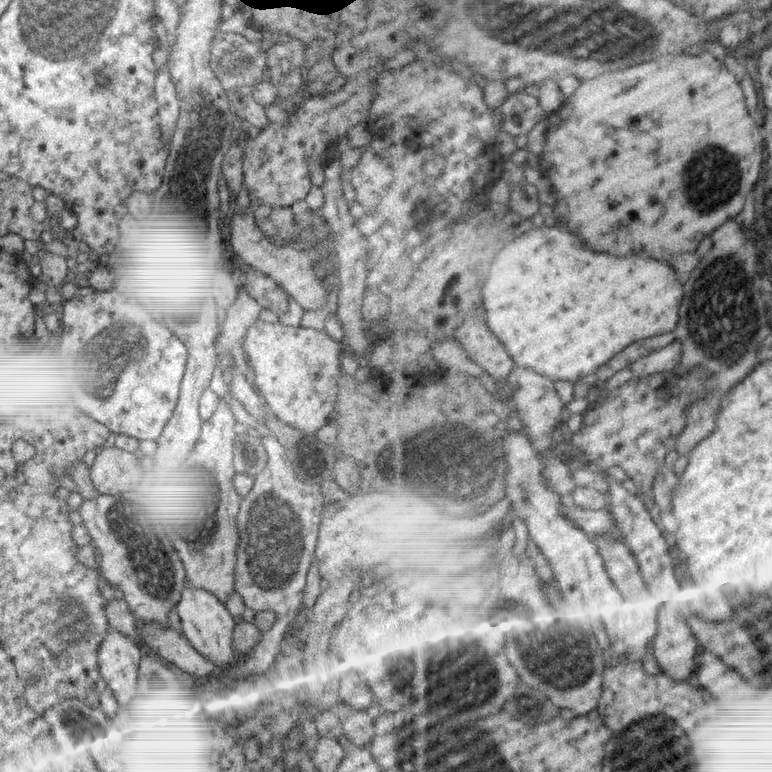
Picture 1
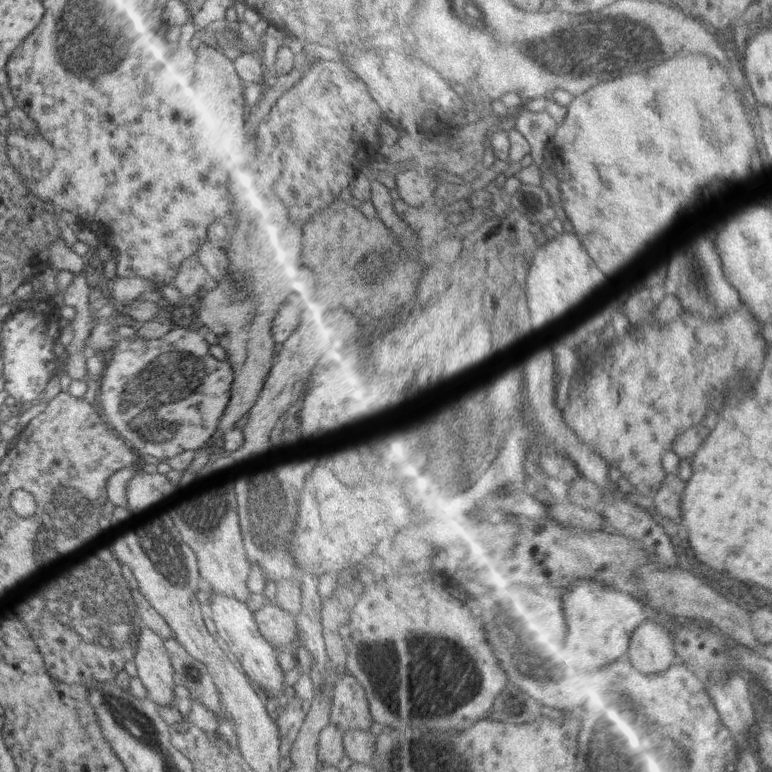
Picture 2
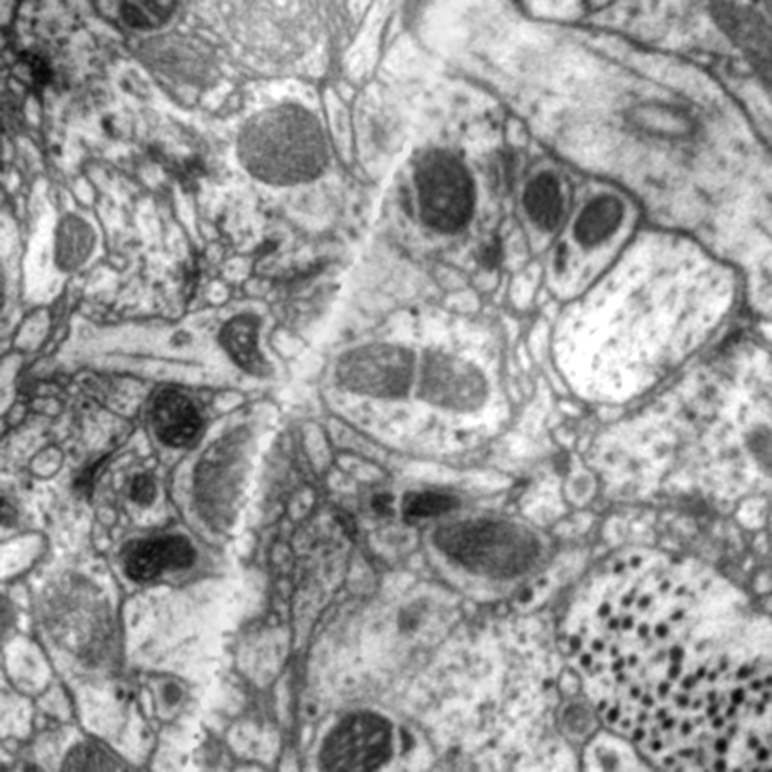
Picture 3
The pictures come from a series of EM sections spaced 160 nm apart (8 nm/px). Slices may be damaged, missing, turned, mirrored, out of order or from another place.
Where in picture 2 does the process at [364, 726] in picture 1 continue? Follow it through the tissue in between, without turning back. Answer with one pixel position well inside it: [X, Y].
[360, 746]

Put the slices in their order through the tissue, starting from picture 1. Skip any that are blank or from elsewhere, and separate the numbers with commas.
1, 2, 3

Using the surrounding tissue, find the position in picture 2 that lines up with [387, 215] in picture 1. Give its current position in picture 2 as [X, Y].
[420, 203]

